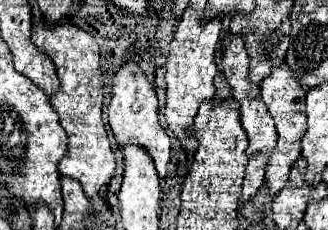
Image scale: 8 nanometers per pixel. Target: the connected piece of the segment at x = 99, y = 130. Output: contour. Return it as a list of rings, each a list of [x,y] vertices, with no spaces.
[[[40,21],[32,29],[32,41],[46,51],[54,61],[56,73],[60,79],[58,91],[50,97],[54,111],[60,117],[60,123],[68,135],[66,155],[58,163],[60,175],[68,175],[82,183],[88,197],[96,195],[102,185],[110,183],[116,171],[116,159],[108,141],[108,133],[102,123],[102,103],[104,103],[104,79],[100,71],[98,43],[96,39],[80,29],[78,25],[46,25]]]

